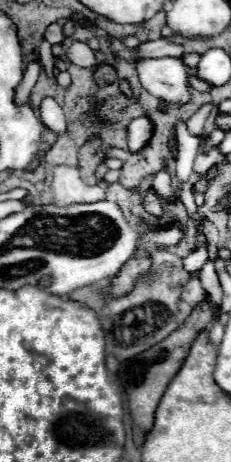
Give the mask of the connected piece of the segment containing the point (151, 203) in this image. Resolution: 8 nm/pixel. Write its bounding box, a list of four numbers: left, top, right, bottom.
[144,189,164,217]

